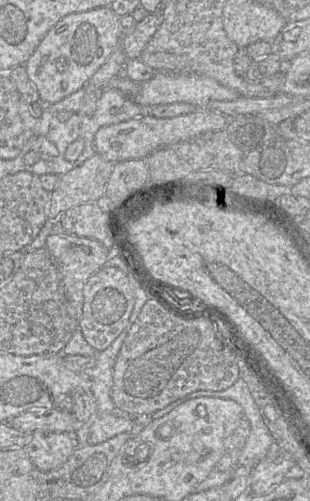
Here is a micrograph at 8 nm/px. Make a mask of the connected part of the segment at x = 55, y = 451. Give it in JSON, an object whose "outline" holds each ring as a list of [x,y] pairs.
{"outline":[[[34,431],[25,450],[41,471],[51,471],[64,464],[78,443],[73,434],[58,431]]]}

